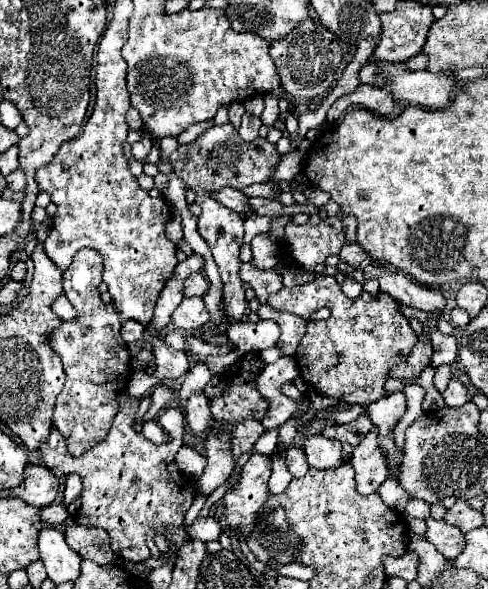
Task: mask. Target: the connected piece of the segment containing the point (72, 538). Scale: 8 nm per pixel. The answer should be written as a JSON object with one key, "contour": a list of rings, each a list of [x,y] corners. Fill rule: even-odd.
{"contour":[[[72,523],[64,535],[70,549],[74,549],[82,559],[90,559],[100,565],[114,563],[116,553],[110,549],[110,537],[102,531],[102,527],[82,527]]]}

